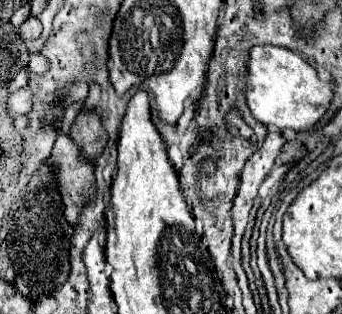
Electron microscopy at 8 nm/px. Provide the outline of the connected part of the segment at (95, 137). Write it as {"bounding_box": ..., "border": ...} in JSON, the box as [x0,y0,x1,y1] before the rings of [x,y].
{"bounding_box":[70,111,106,159],"border":[[[92,111],[92,113],[82,113],[76,117],[76,123],[72,127],[70,137],[80,145],[80,151],[86,159],[96,159],[102,149],[104,149],[104,141],[106,141],[106,131],[100,123],[100,117]]]}

